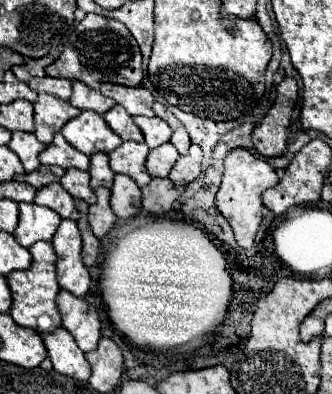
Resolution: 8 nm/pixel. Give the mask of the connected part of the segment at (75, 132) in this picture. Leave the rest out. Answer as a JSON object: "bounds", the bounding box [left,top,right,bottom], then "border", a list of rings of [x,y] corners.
{"bounds":[62,110,122,156],"border":[[[86,110],[78,118],[72,118],[62,128],[64,138],[80,152],[92,156],[96,152],[110,154],[122,144],[122,138],[102,120],[102,114]]]}

